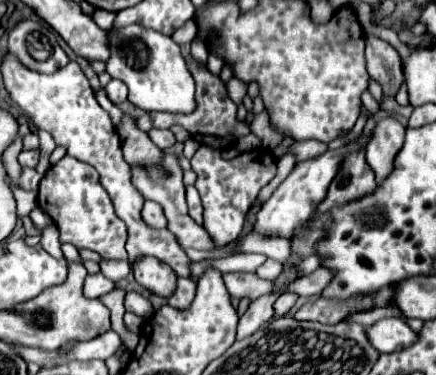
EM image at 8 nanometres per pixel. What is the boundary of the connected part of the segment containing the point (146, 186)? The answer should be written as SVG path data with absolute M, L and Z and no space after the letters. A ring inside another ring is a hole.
M164 156L164 164L150 166L150 168L132 168L132 176L136 182L136 188L142 192L146 200L154 200L164 208L164 214L168 218L168 230L180 240L182 248L196 248L196 250L216 250L218 246L214 240L208 236L208 232L198 226L190 216L188 216L188 206L184 200L184 182L182 182L182 168L178 164L178 158L174 156Z

